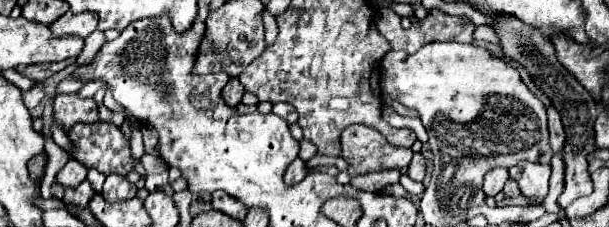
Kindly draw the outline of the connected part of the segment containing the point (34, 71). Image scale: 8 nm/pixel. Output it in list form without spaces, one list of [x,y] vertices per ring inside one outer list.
[[[55,62],[55,64],[51,64],[51,66],[19,66],[17,70],[19,70],[21,74],[25,74],[25,76],[29,76],[29,78],[35,80],[35,82],[43,82],[45,78],[49,78],[51,74],[55,74],[55,72],[63,70],[63,68],[65,68],[63,62]]]

